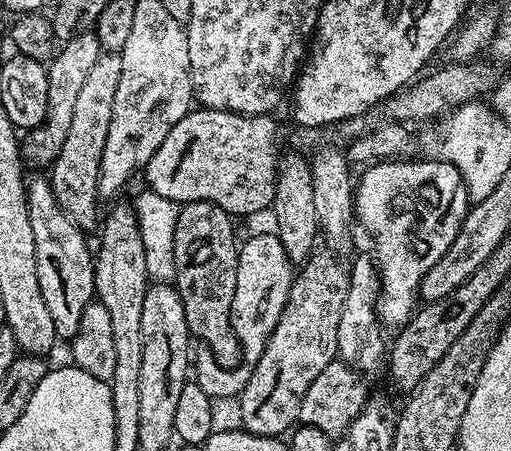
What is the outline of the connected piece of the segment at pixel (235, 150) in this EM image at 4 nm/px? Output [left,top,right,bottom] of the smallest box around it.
[146,108,282,218]

